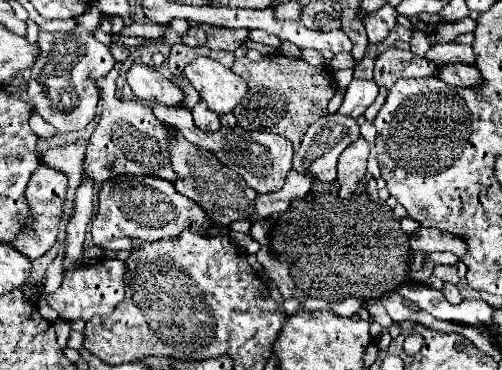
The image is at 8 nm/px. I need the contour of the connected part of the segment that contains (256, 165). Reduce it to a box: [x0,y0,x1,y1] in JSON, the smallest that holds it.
[153,103,293,193]

